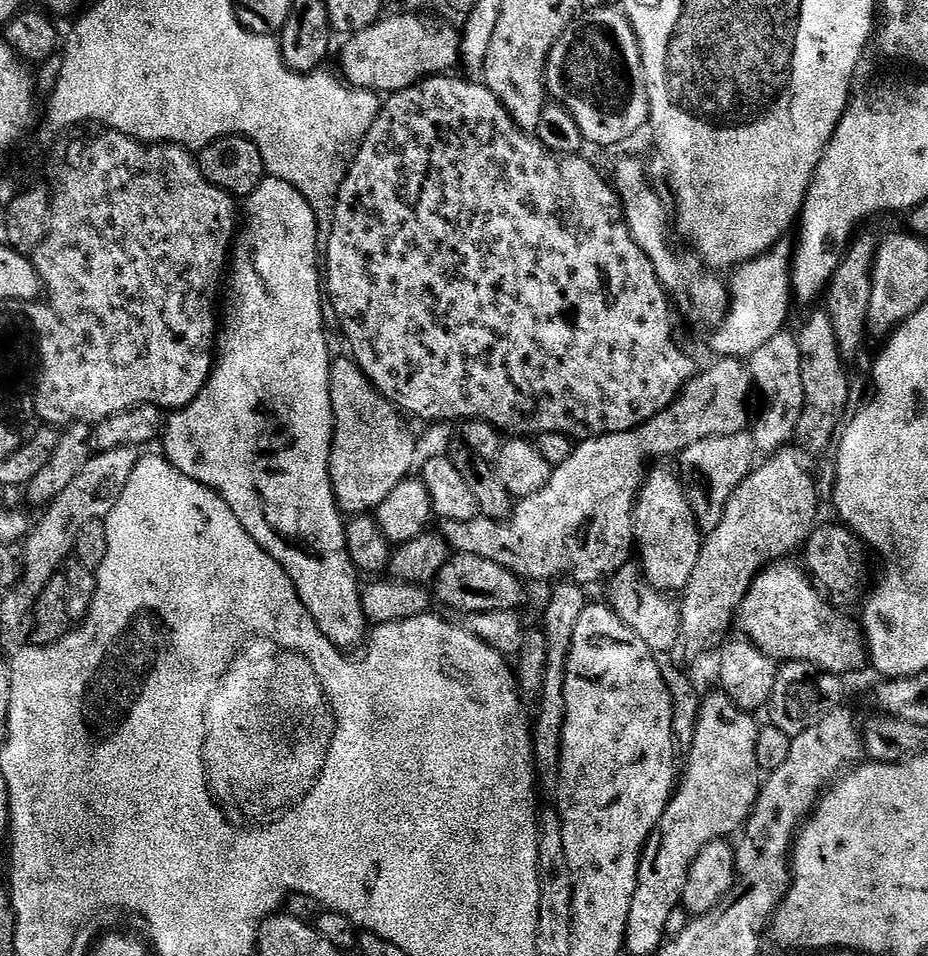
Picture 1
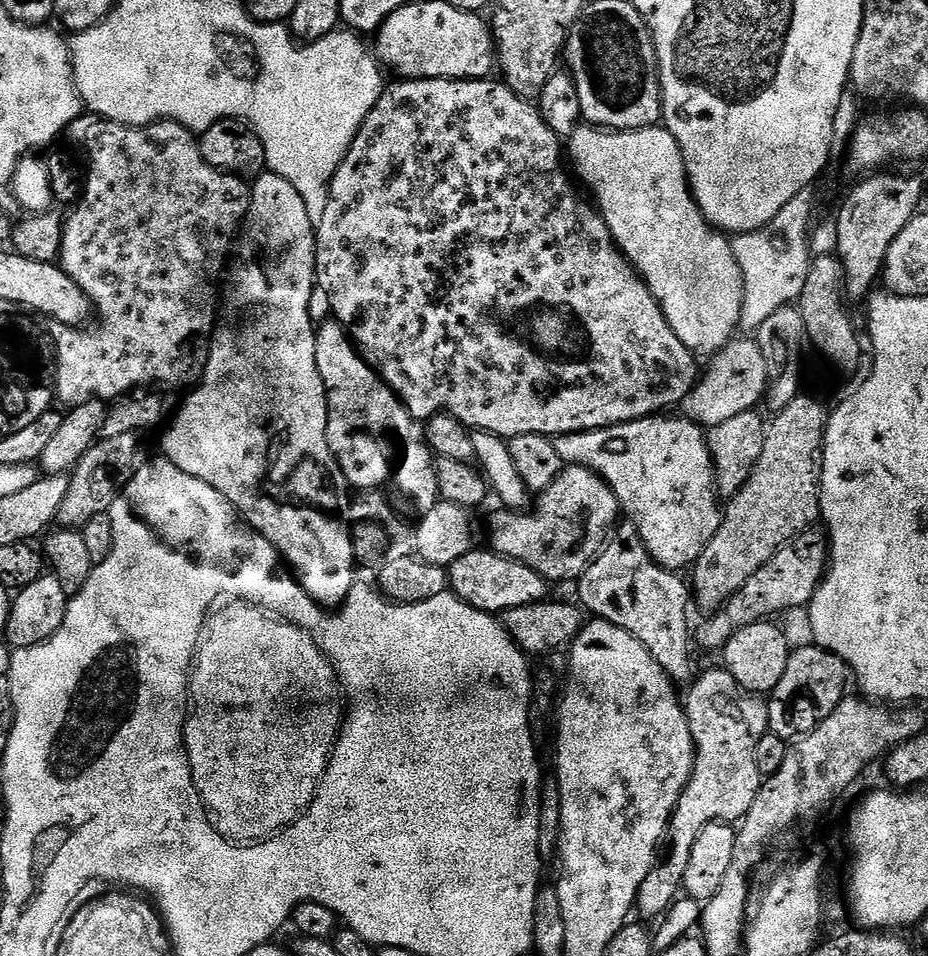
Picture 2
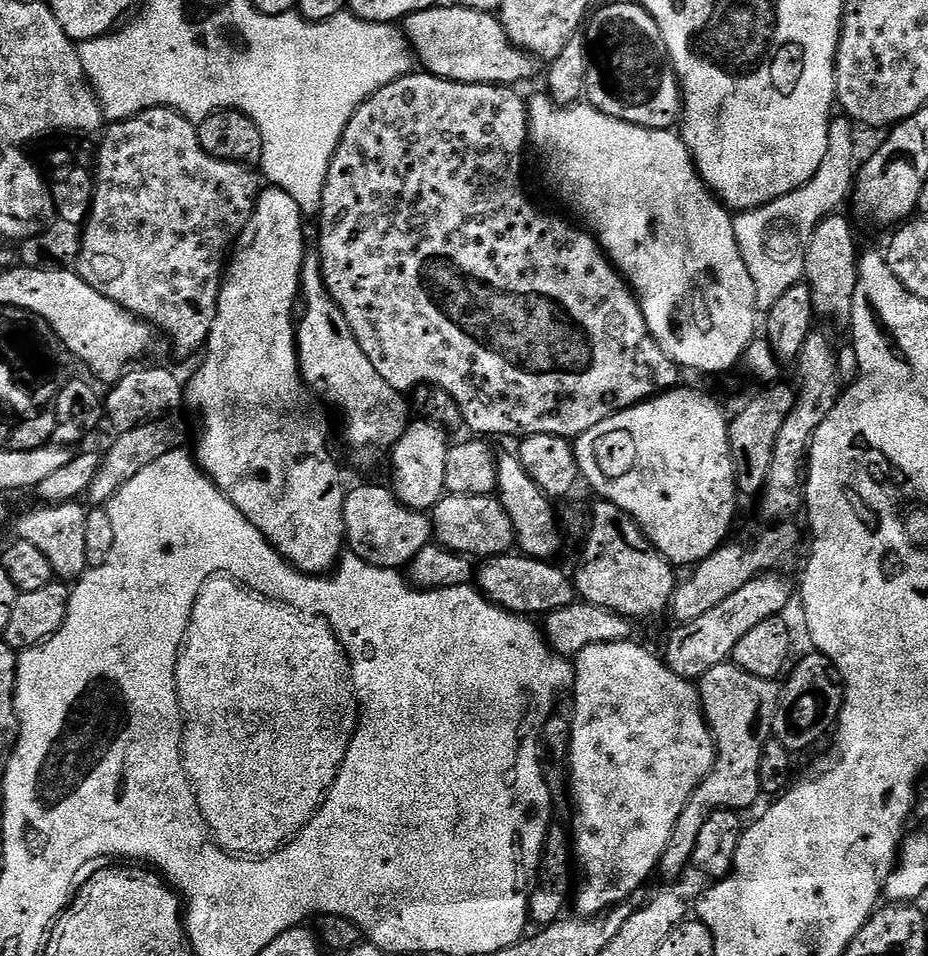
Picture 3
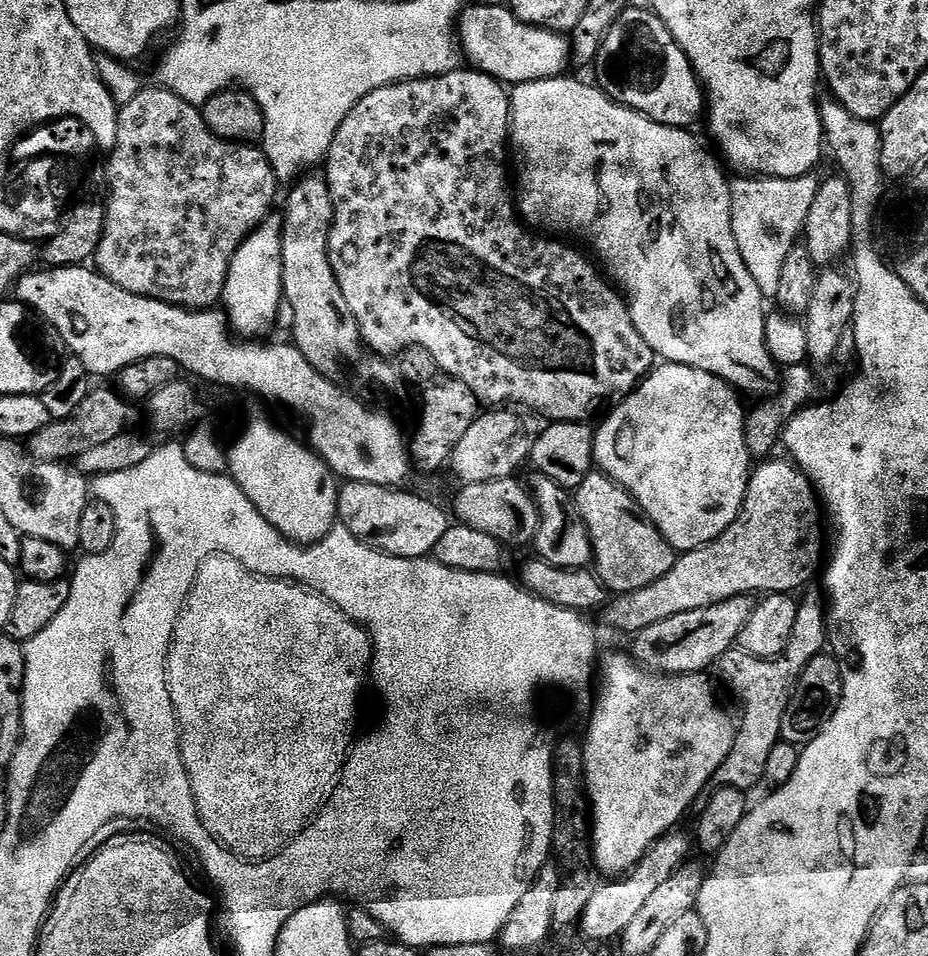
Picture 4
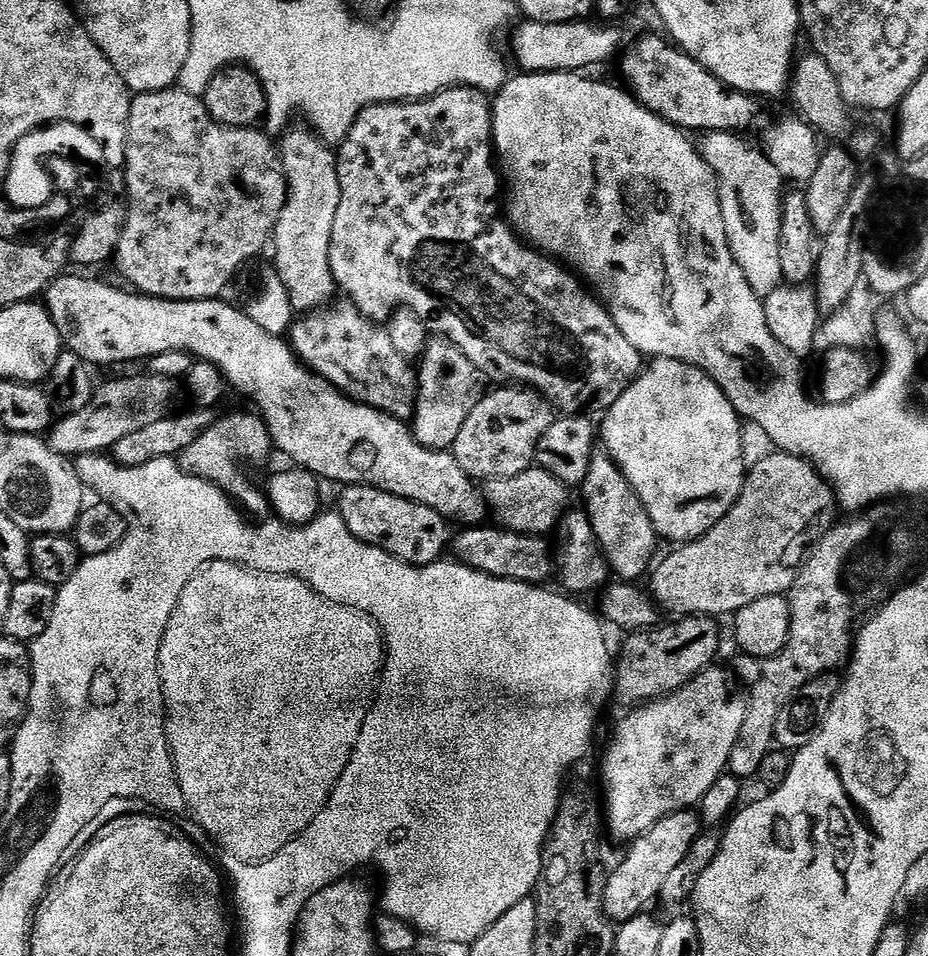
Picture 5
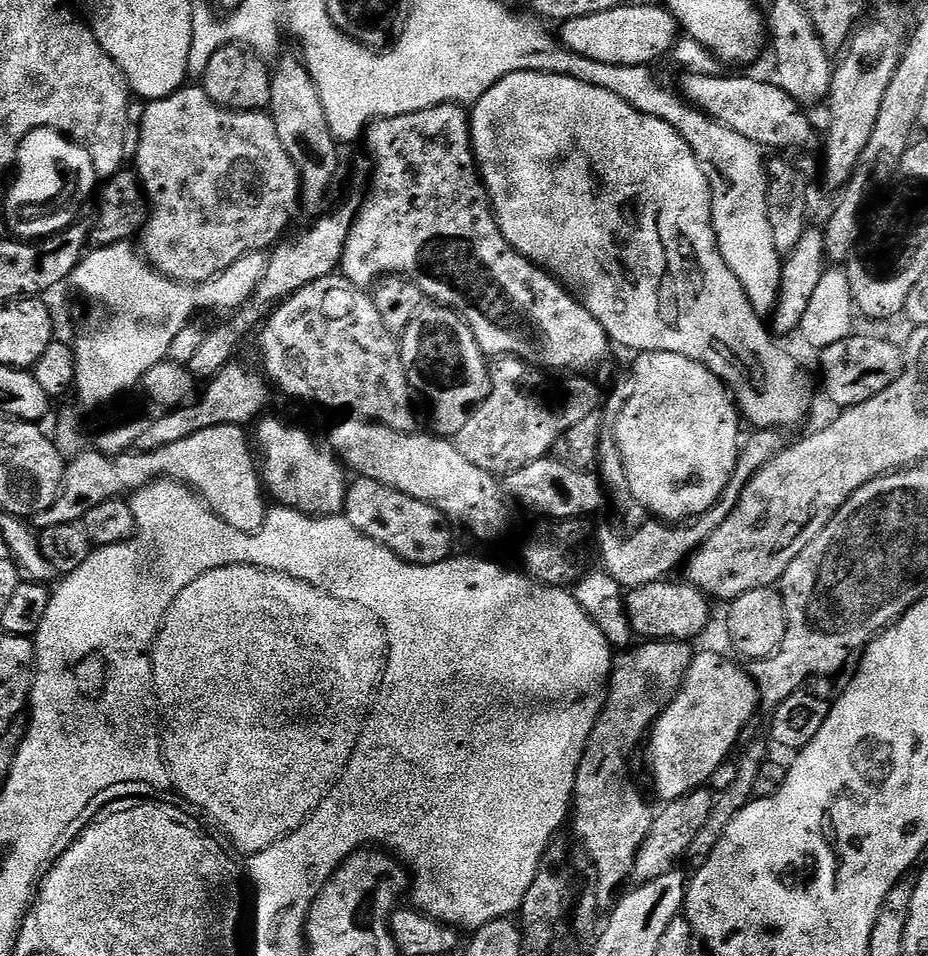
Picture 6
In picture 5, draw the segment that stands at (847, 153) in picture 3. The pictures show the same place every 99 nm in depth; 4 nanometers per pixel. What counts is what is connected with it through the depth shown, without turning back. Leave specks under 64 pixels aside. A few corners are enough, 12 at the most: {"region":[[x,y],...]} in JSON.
{"region":[[710,132],[720,187],[736,264],[757,296],[782,284],[786,181],[759,147]]}

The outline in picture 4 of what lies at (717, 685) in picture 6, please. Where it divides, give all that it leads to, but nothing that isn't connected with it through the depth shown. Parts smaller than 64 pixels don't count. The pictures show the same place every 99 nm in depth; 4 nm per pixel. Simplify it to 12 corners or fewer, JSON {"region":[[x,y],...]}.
{"region":[[602,660],[583,737],[595,867],[629,872],[737,725],[704,674]]}

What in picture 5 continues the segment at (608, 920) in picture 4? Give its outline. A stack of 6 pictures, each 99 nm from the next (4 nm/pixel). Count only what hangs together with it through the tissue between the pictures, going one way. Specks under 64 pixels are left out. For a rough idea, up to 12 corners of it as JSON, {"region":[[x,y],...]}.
{"region":[[699,811],[675,812],[627,845],[607,873],[604,912],[633,920],[702,831]]}

